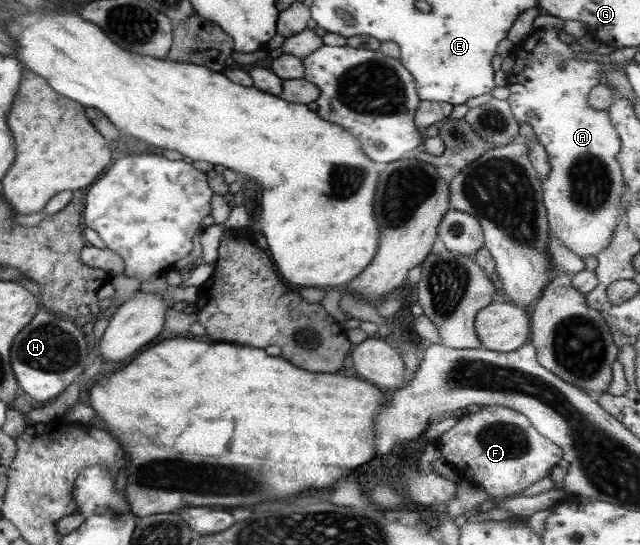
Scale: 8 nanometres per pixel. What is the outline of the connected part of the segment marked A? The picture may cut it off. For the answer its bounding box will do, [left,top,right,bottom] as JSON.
[506,28,623,257]

